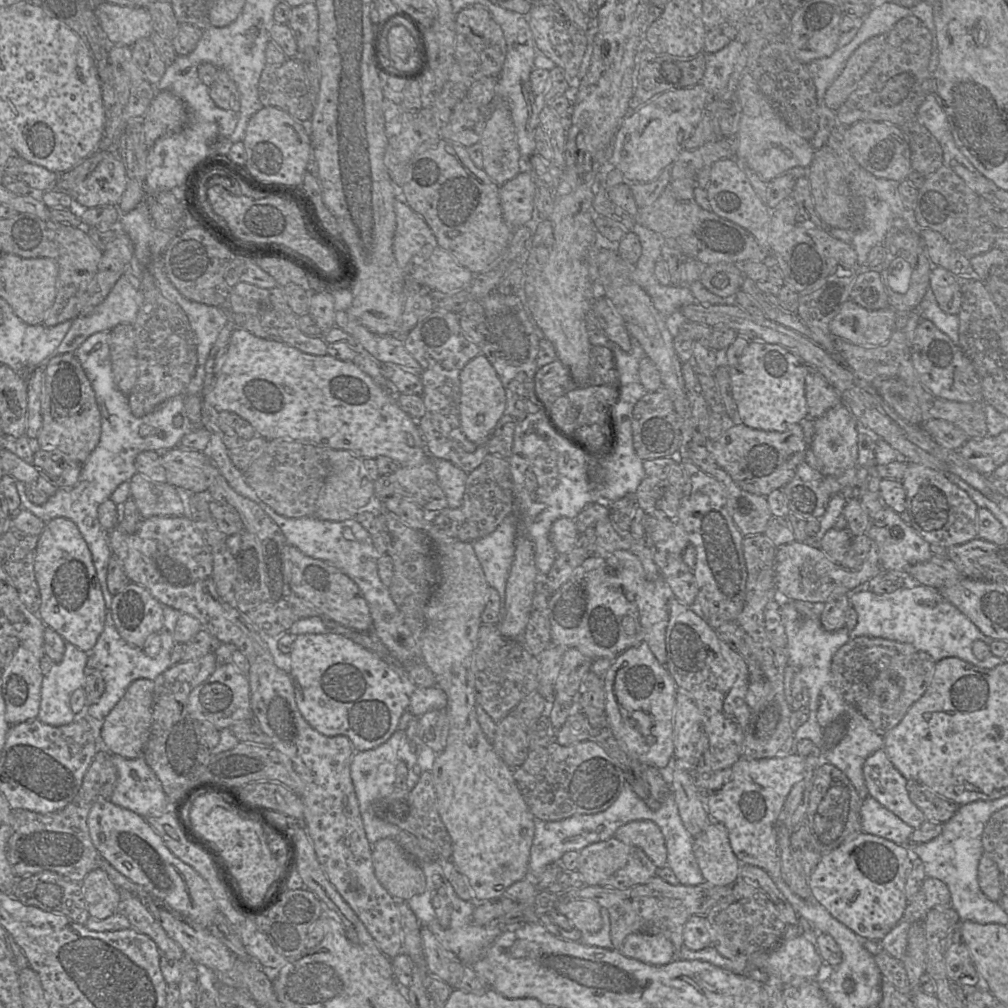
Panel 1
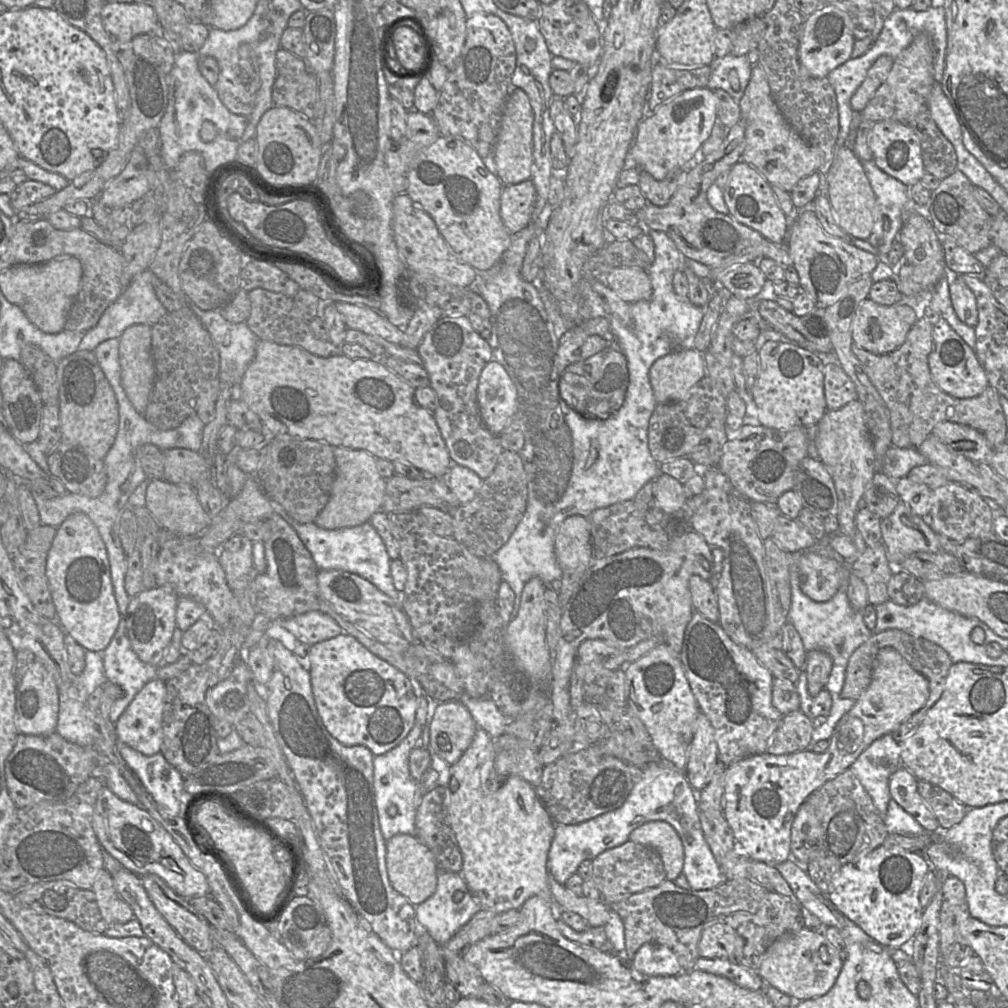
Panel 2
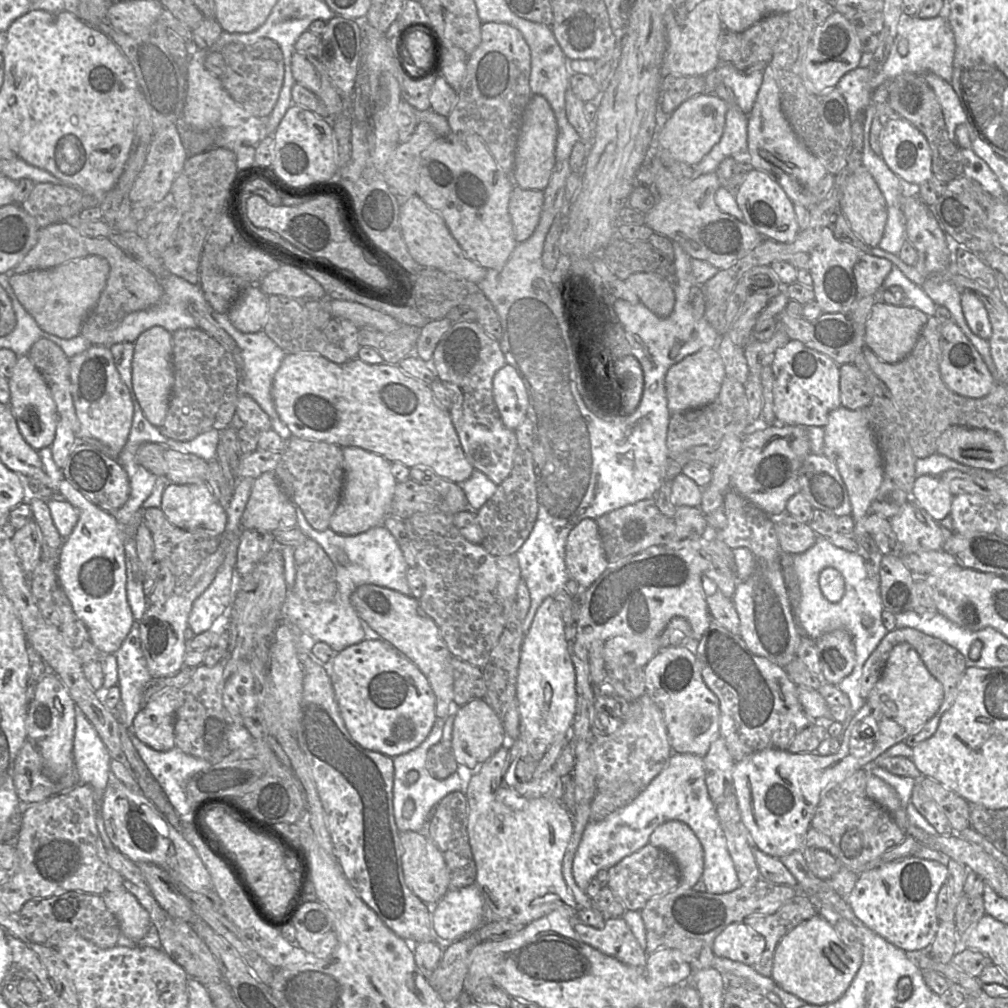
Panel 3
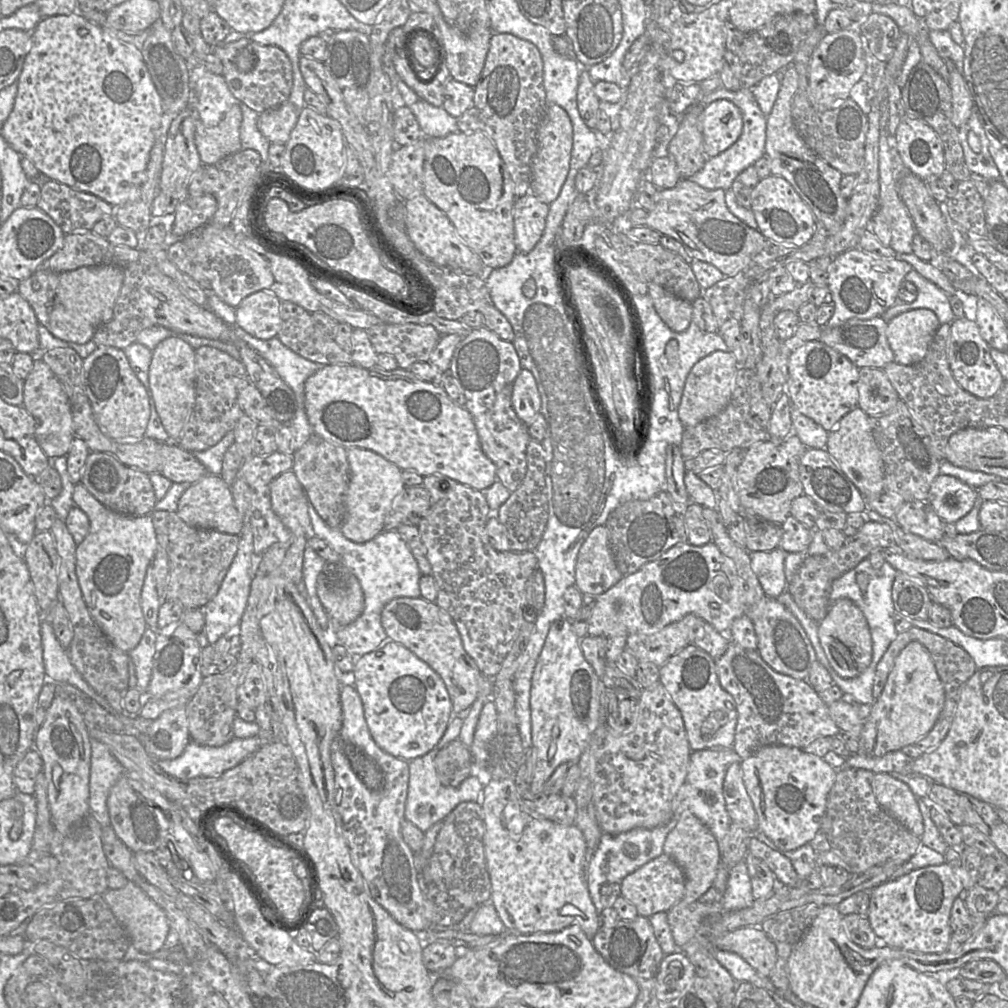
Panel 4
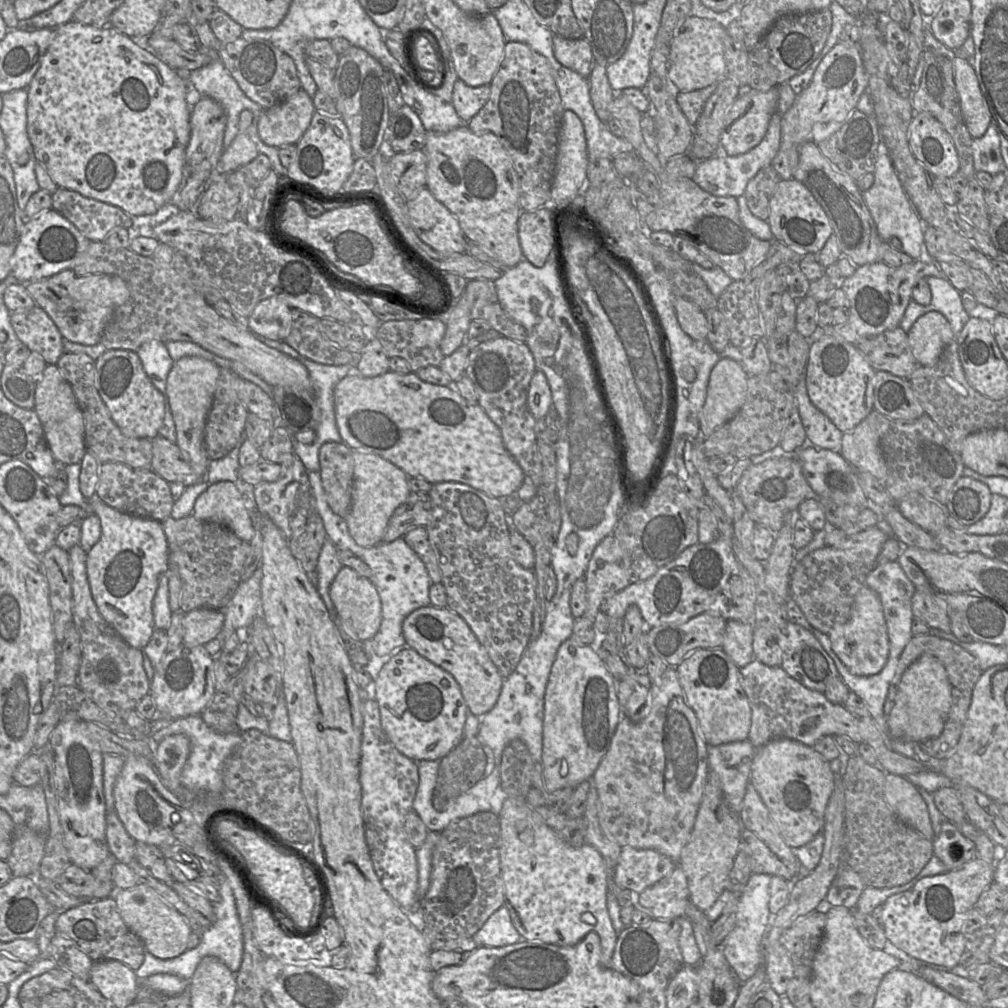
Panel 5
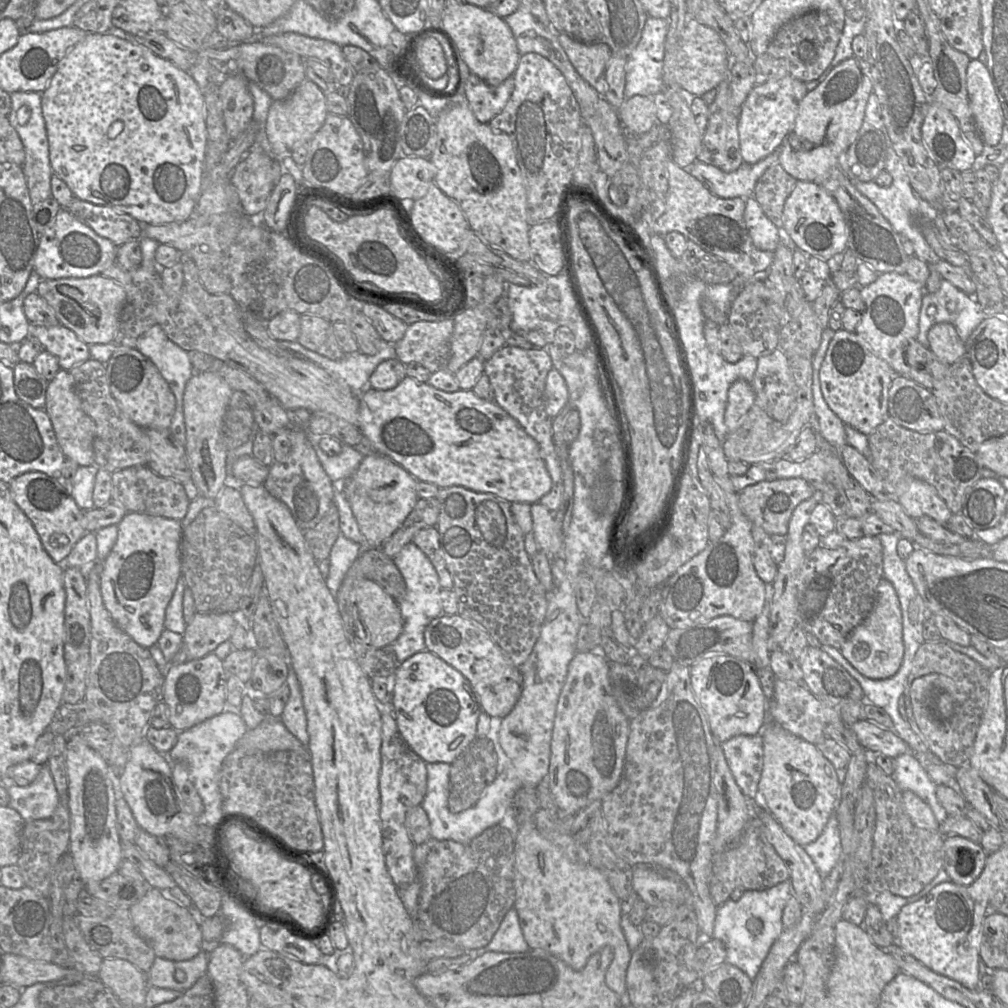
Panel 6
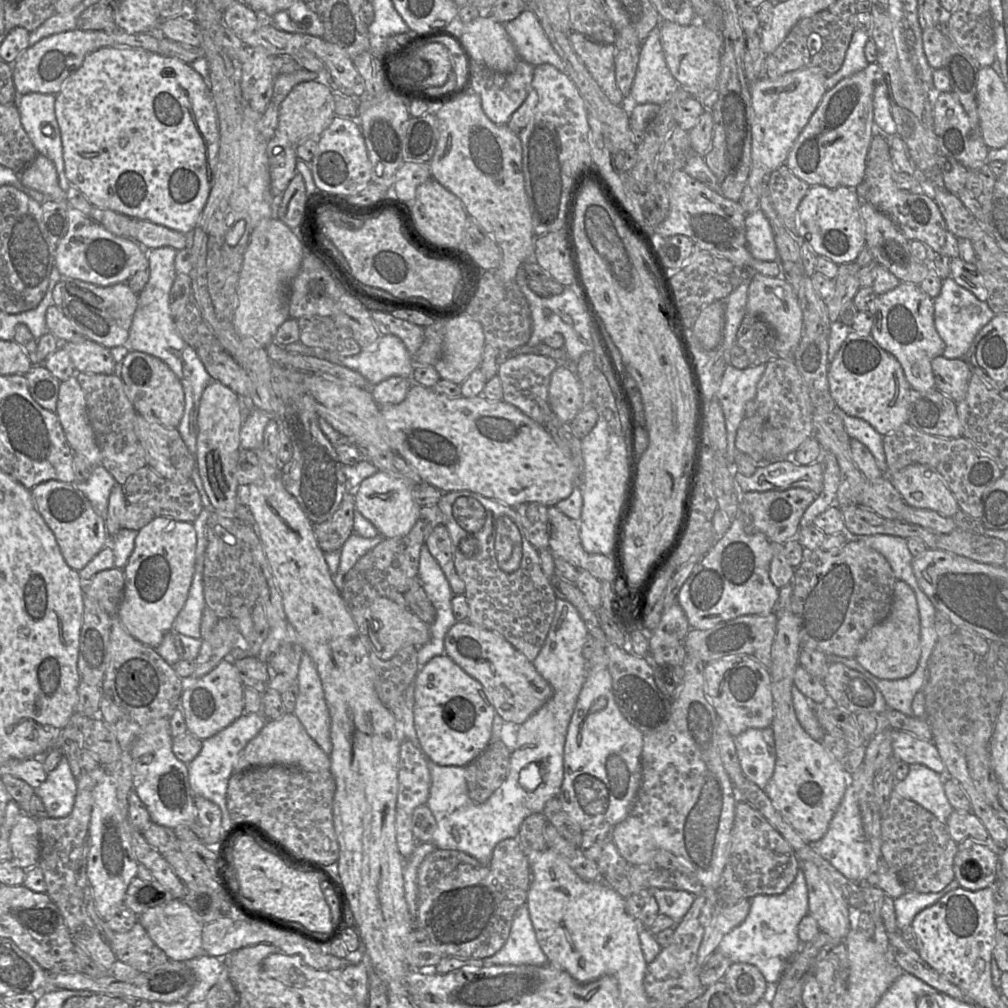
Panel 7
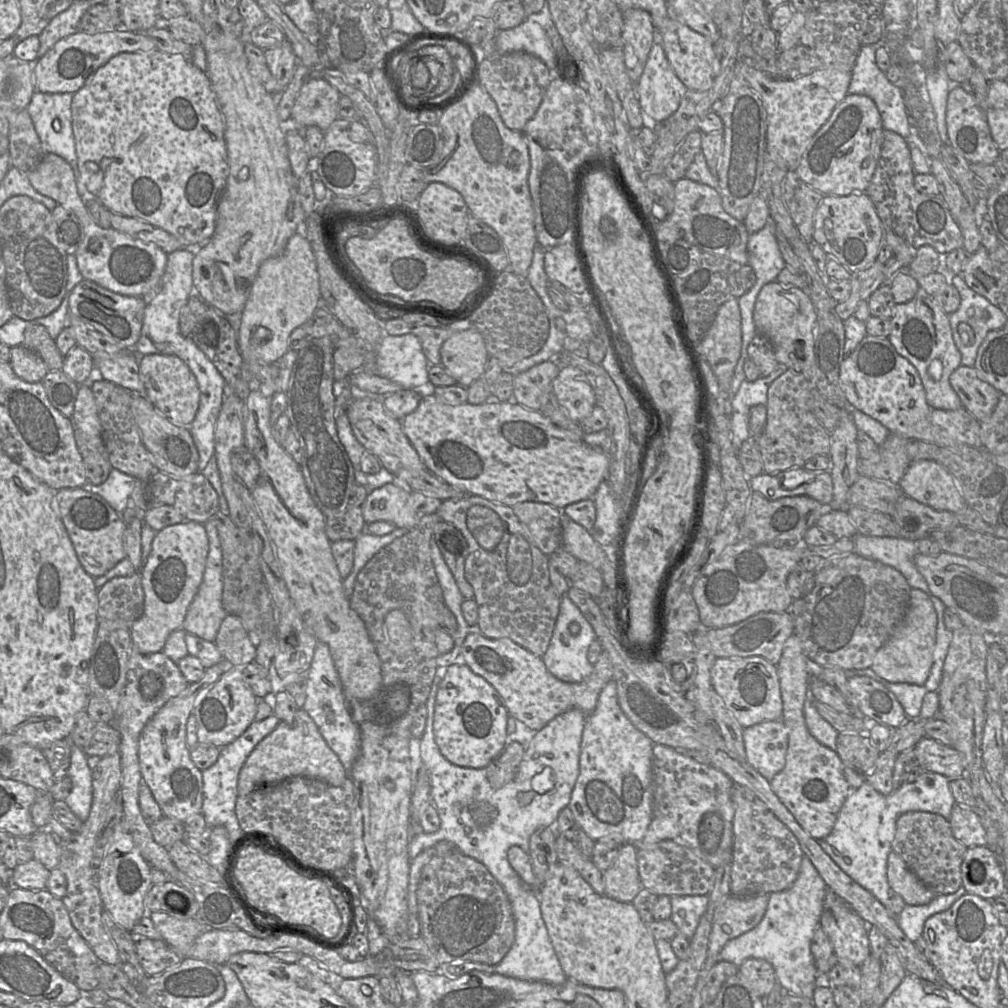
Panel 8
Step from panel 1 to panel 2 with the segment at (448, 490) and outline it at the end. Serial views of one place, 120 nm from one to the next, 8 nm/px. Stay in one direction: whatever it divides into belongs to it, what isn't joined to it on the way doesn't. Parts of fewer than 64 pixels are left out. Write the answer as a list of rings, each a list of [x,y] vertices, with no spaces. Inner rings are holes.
[[[452,464],[442,479],[460,504],[473,500],[483,483],[475,472],[458,464]]]

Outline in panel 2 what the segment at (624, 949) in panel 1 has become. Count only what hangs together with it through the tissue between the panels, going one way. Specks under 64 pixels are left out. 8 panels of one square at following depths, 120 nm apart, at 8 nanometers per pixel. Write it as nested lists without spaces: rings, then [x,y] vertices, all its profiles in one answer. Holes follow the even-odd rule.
[[[646,943],[637,950],[631,967],[649,976],[675,976],[683,971],[671,949],[653,943]]]

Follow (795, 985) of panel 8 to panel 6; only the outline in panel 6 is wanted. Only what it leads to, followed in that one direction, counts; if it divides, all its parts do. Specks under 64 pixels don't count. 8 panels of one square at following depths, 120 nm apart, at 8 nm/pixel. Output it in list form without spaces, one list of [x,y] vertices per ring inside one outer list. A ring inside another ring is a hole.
[[[790,881],[782,882],[767,890],[748,890],[743,893],[737,901],[728,900],[721,906],[717,906],[716,917],[714,921],[714,935],[713,938],[721,940],[726,947],[726,963],[736,966],[747,974],[747,976],[754,980],[757,976],[762,963],[767,957],[769,950],[777,938],[784,930],[782,923],[782,915],[784,907],[788,899],[793,895],[793,887]],[[752,920],[759,920],[761,922],[762,930],[759,935],[754,935],[746,928],[746,923]]]

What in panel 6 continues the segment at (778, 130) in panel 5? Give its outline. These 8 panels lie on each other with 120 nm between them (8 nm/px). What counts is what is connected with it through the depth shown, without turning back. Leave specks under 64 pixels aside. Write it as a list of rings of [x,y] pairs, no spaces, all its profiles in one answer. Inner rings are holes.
[[[781,147],[754,164],[744,162],[733,172],[725,172],[701,161],[695,161],[684,169],[717,197],[748,198],[753,195],[755,185],[764,172],[778,163],[780,154]]]

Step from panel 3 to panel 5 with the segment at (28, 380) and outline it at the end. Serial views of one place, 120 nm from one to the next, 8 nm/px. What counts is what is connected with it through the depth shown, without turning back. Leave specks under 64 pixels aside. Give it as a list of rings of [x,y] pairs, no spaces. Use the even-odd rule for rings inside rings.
[[[47,364],[41,379],[37,381],[33,410],[42,424],[54,460],[65,465],[80,463],[87,451],[84,418],[70,384],[63,378],[56,365]]]

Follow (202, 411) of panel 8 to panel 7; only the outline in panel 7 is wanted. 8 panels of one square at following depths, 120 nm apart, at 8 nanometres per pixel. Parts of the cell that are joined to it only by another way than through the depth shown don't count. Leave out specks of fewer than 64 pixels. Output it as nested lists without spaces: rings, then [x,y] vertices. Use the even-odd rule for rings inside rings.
[[[159,247],[147,250],[149,279],[138,294],[138,306],[135,311],[129,337],[126,344],[110,349],[116,363],[120,363],[129,351],[138,351],[154,356],[168,365],[180,380],[184,395],[185,409],[177,427],[184,443],[195,456],[197,450],[197,416],[204,389],[214,381],[199,358],[196,349],[187,344],[178,334],[170,308],[170,290],[177,275],[174,265],[176,250],[171,247]]]

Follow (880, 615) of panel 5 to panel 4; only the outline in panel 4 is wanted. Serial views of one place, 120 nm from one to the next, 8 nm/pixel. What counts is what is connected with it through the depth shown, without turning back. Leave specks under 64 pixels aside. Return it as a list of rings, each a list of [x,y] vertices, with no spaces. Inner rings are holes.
[[[846,598],[833,602],[827,616],[818,625],[825,656],[840,677],[856,677],[870,666],[873,655],[871,633],[863,612],[855,603]]]

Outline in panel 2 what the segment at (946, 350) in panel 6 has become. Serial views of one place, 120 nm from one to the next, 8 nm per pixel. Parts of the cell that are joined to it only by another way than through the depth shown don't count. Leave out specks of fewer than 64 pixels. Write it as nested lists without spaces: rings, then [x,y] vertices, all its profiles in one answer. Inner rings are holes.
[[[870,299],[863,300],[851,323],[851,334],[856,346],[873,354],[883,355],[899,348],[912,326],[918,320],[918,312],[905,304],[881,305]]]

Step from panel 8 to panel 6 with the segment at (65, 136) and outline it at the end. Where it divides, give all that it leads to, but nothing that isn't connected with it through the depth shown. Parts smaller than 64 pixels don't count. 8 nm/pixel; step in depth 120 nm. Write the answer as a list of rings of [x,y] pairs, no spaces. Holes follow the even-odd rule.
[[[13,92],[9,94],[11,98],[11,111],[7,117],[18,133],[25,149],[25,160],[21,168],[26,179],[30,199],[34,205],[52,197],[50,180],[53,171],[49,159],[49,144],[42,113],[41,93]]]

